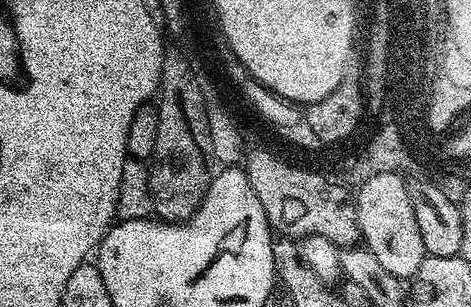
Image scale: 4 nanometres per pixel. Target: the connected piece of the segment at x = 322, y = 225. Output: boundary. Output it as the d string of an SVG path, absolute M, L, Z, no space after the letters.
M269 155L255 156L246 171L250 186L262 202L262 210L266 210L268 223L274 226L277 233L288 238L321 235L336 244L340 250L361 243L353 197L334 181L327 180L318 173L305 175L292 171Z

